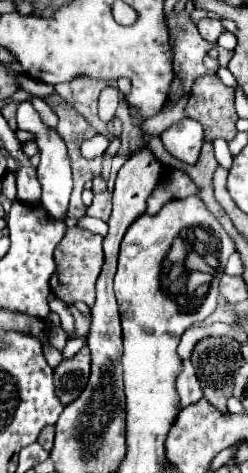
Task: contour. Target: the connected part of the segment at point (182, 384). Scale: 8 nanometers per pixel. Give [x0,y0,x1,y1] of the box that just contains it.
[176,360,202,407]

